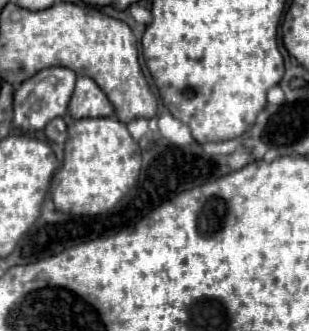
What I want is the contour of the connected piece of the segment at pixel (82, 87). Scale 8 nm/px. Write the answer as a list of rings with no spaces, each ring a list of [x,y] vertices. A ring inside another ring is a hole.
[[[79,77],[67,111],[73,119],[111,117],[113,105],[91,77]]]

